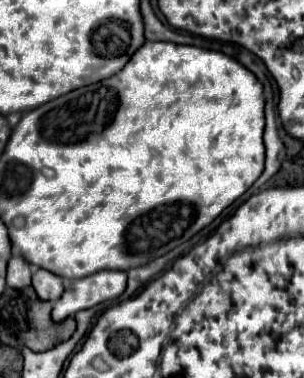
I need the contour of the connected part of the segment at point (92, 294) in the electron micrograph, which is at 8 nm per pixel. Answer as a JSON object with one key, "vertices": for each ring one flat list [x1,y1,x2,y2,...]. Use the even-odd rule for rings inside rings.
{"vertices":[[99,271,95,275,73,279,63,297,53,305,53,321,61,323,73,317,77,311,91,309,103,301,115,299,125,291,127,273,123,271]]}

